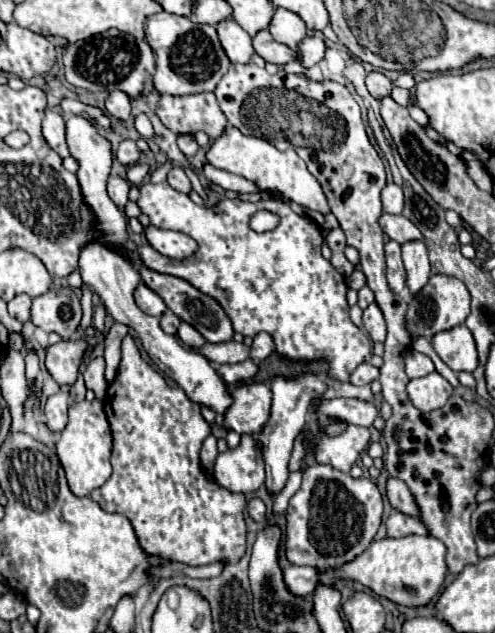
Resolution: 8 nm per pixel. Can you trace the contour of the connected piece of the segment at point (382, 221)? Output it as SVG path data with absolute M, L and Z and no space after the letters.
M383 212L379 216L379 226L391 240L395 240L399 244L405 244L405 242L411 242L411 240L423 240L419 228L401 214L393 216L393 214Z

